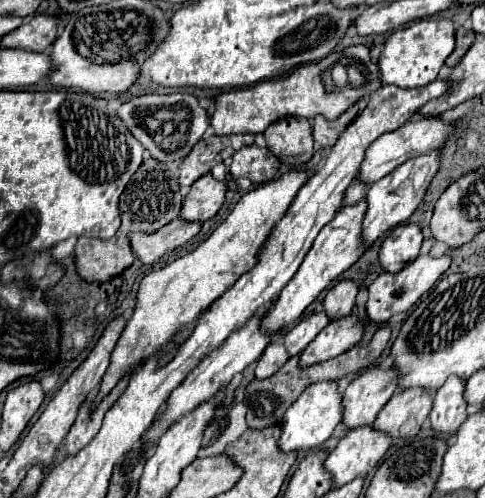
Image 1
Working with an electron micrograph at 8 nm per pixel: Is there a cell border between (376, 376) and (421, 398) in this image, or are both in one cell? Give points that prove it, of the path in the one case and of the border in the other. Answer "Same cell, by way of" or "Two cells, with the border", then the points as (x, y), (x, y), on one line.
Two cells, with the border (373, 424), (381, 409), (383, 409), (387, 401), (393, 397), (399, 388)

